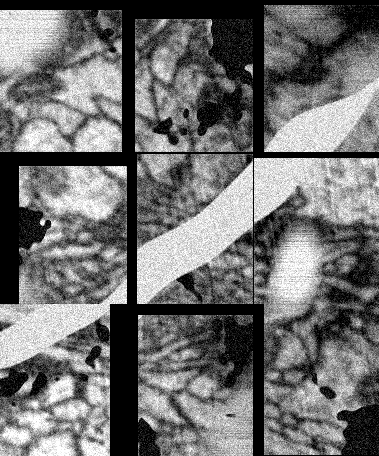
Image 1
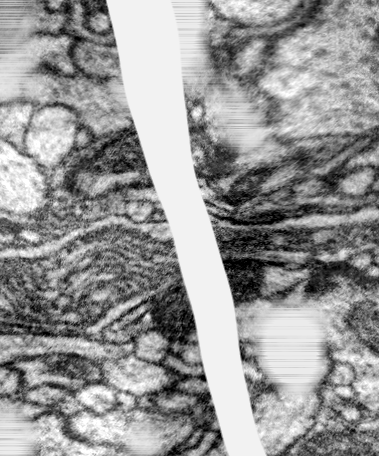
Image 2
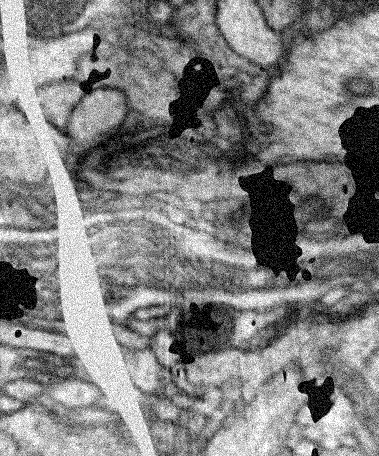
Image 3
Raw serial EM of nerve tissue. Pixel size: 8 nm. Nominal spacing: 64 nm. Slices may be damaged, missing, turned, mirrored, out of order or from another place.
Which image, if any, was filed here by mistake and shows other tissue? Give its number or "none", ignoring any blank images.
none

